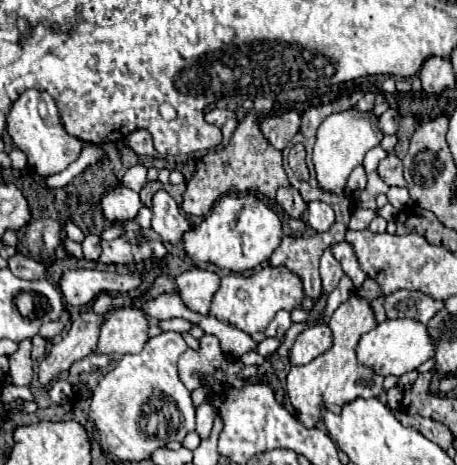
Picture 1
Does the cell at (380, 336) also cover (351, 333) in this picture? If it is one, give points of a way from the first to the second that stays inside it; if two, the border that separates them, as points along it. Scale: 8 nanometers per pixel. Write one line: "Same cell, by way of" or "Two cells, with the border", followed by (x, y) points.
Two cells, with the border (376, 324), (374, 329), (371, 329), (371, 331), (361, 337), (359, 344), (355, 347), (354, 354), (356, 354), (357, 362)

